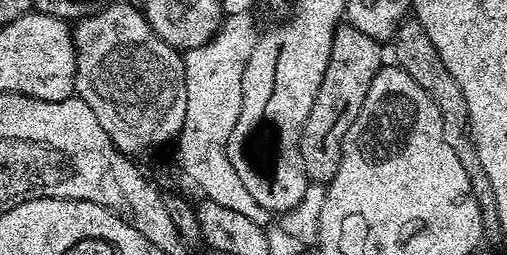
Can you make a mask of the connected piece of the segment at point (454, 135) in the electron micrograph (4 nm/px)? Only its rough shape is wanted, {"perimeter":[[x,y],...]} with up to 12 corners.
{"perimeter":[[415,19],[398,27],[392,60],[439,107],[443,139],[463,169],[479,155],[467,98]]}

